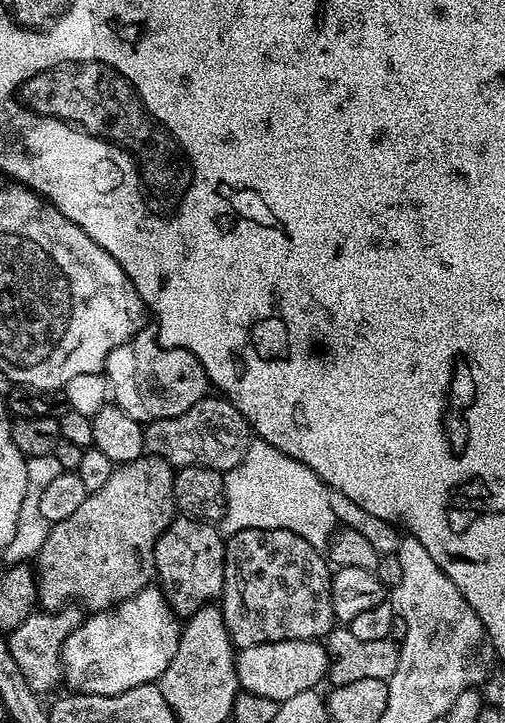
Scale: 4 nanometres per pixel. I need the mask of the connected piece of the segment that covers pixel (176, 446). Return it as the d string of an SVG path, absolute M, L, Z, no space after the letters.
M227 398L199 400L190 410L174 418L153 420L144 430L144 451L149 456L162 458L179 470L190 466L215 468L221 474L238 466L248 450L250 429L247 420Z

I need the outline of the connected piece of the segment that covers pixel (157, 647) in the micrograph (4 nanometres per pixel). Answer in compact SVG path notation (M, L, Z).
M149 586L138 590L138 594L134 594L129 600L115 604L113 608L105 608L102 612L93 612L87 618L81 619L80 625L72 630L62 646L60 655L63 683L68 683L72 687L69 689L76 694L113 696L122 694L134 686L159 681L166 666L174 662L174 654L178 654L181 627L181 621L172 611L168 599L159 587Z

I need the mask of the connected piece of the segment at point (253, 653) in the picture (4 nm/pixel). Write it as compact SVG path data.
M292 639L286 642L262 643L258 646L246 647L237 653L236 677L239 687L245 691L270 698L276 703L282 703L296 694L319 687L319 683L327 677L331 657L327 647L316 640Z

